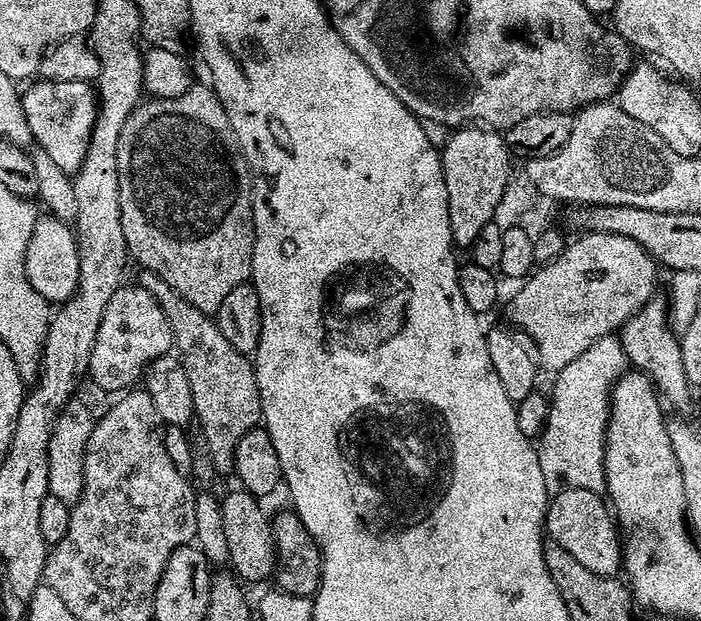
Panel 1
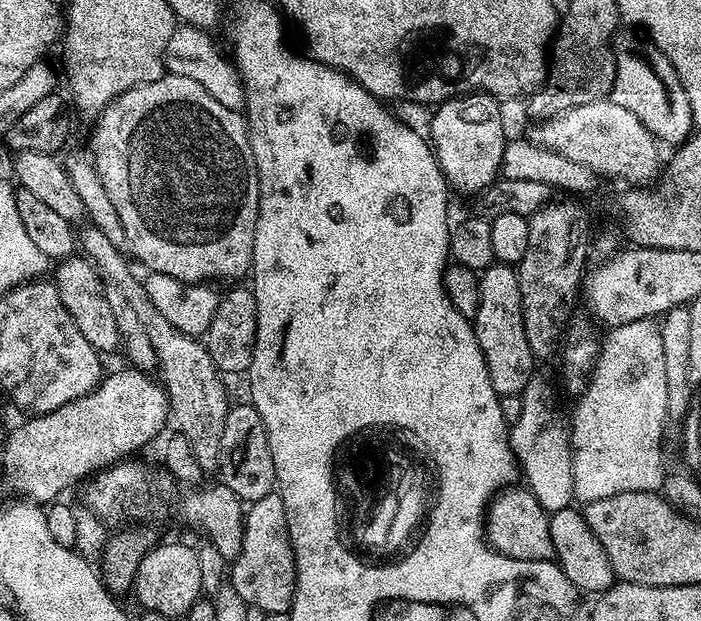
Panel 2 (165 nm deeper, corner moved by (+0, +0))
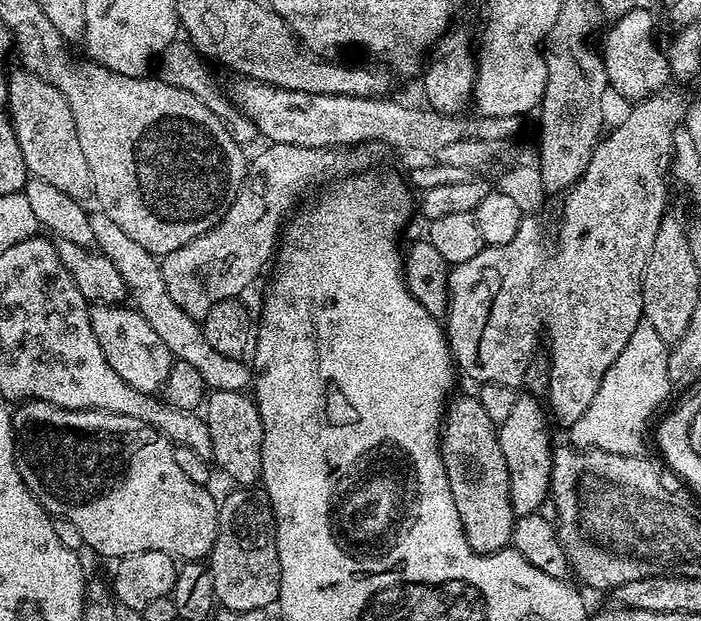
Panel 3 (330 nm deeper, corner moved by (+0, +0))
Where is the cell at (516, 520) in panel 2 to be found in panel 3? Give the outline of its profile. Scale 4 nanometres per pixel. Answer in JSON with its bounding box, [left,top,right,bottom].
[440,395,518,554]

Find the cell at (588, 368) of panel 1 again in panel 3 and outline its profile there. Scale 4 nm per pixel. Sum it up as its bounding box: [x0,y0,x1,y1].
[570,322,673,456]

